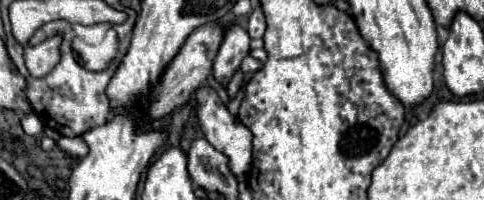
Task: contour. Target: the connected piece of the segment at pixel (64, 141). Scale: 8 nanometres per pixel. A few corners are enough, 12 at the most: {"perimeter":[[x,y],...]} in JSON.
{"perimeter":[[61,136],[57,144],[63,152],[83,158],[87,144],[77,138]]}

